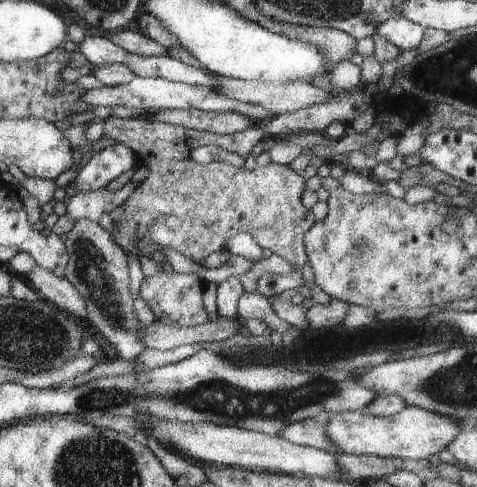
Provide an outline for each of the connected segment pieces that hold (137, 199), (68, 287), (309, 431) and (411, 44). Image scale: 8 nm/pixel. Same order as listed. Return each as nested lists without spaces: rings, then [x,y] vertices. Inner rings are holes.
[[[109,117],[101,120],[103,138],[111,138],[132,150],[142,165],[149,169],[149,176],[141,181],[119,206],[109,213],[113,222],[110,233],[113,242],[123,250],[125,256],[136,258],[150,252],[172,249],[187,259],[200,263],[217,250],[225,249],[227,238],[245,232],[253,238],[259,248],[267,248],[279,255],[293,271],[301,269],[306,262],[304,234],[315,222],[315,217],[301,203],[301,193],[305,189],[303,178],[293,172],[289,165],[275,163],[267,166],[255,165],[253,170],[219,161],[197,164],[189,158],[190,147],[185,142],[184,128],[151,120]]]
[[[37,265],[27,272],[26,277],[42,298],[51,302],[53,306],[71,314],[72,317],[80,318],[81,321],[88,320],[85,300],[65,277],[55,276]]]
[[[325,411],[322,414],[293,422],[282,428],[279,435],[291,444],[313,447],[329,452],[329,454],[337,454],[339,450],[325,438],[325,424],[331,416],[331,411]]]
[[[395,15],[379,24],[377,36],[383,36],[389,44],[400,51],[415,48],[423,36],[424,28],[408,21],[405,17]]]

